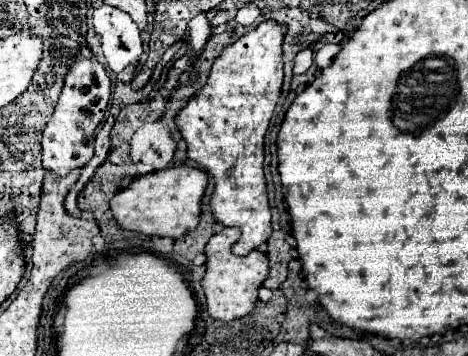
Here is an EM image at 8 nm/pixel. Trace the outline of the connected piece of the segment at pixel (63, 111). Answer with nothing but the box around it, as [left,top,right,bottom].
[42,59,110,175]

